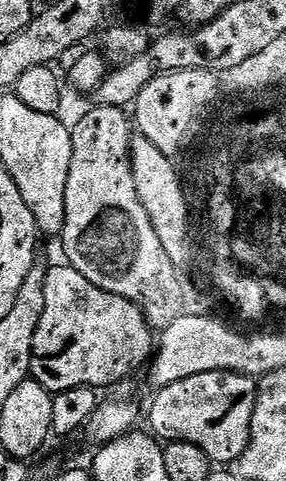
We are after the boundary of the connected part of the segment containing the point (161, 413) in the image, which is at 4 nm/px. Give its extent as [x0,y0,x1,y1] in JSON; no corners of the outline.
[150,372,256,463]

